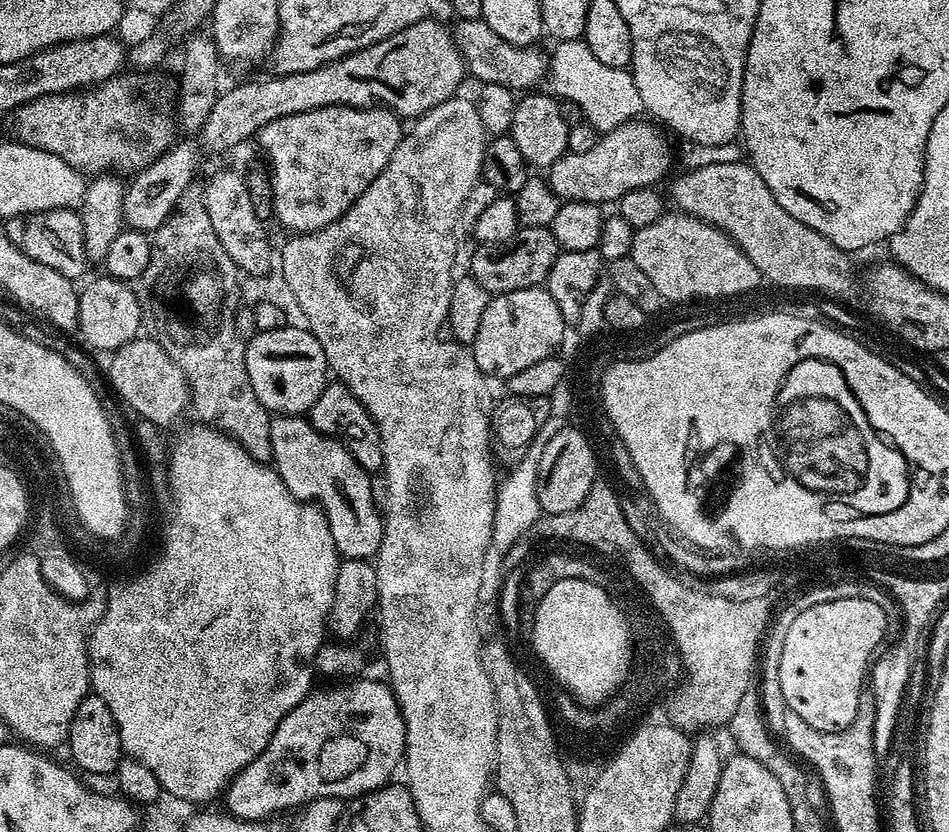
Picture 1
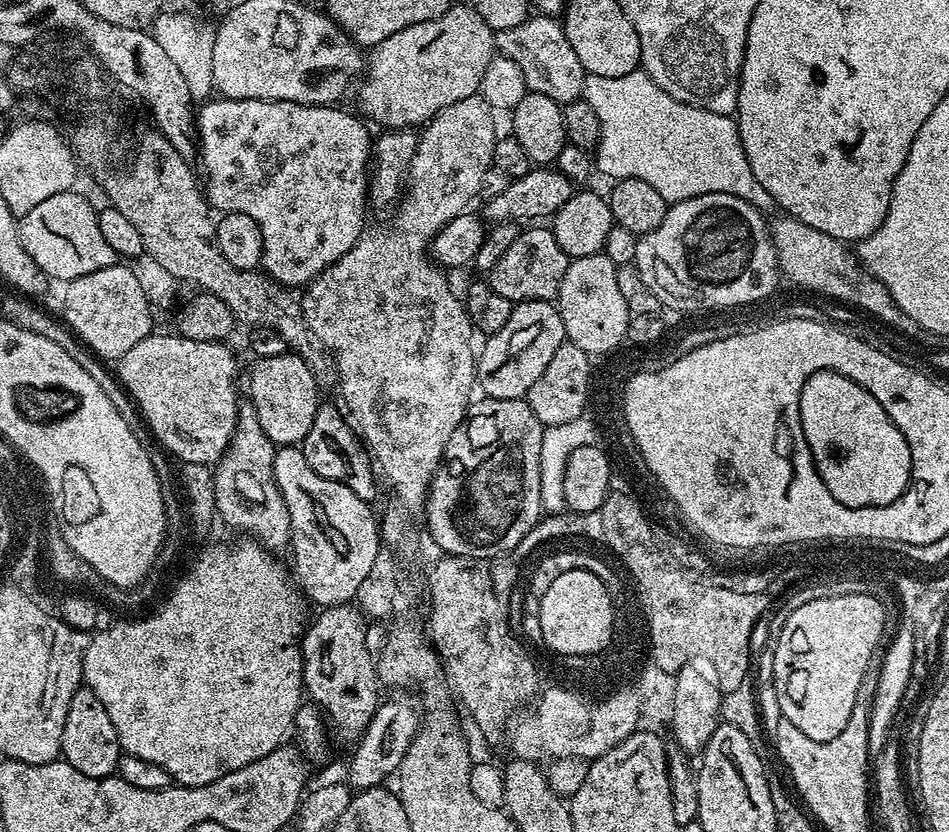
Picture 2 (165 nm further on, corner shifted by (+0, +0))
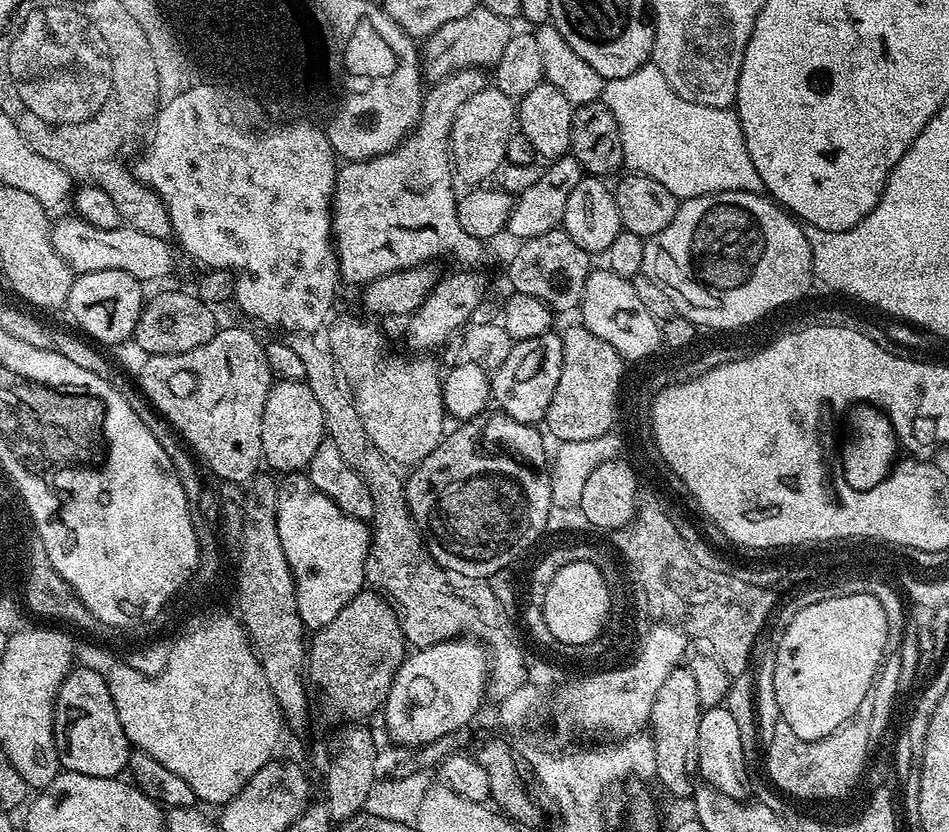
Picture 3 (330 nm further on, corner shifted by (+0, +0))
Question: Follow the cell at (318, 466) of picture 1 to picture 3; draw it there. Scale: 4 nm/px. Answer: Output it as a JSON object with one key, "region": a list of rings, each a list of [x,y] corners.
{"region":[[[288,474],[279,481],[278,491],[276,493],[276,521],[278,522],[278,538],[282,538],[282,550],[286,550],[286,562],[290,566],[292,577],[294,578],[298,614],[302,618],[305,629],[319,630],[324,628],[328,623],[334,622],[334,618],[337,617],[338,612],[365,587],[366,577],[364,575],[364,567],[366,566],[366,558],[368,557],[368,550],[370,547],[369,525],[363,520],[346,514],[333,500],[326,498],[326,494],[322,494],[318,491],[316,487],[309,482],[307,475],[304,474]]]}

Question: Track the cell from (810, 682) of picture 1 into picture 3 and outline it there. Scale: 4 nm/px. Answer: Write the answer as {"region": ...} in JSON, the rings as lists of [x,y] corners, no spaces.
{"region":[[[862,593],[850,594],[844,597],[832,597],[828,601],[818,602],[817,605],[807,606],[786,626],[784,632],[780,635],[778,643],[775,645],[774,693],[777,694],[781,721],[788,724],[790,730],[794,730],[794,734],[798,734],[798,738],[803,740],[821,740],[830,734],[834,734],[834,730],[838,730],[841,726],[848,723],[848,719],[863,705],[863,700],[867,697],[867,692],[874,687],[874,681],[877,679],[884,663],[886,626],[886,613],[882,610],[882,604],[870,594]]]}

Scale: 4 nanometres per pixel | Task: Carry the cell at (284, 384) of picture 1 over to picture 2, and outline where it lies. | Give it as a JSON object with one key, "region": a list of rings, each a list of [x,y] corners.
{"region":[[[291,350],[274,354],[274,358],[259,357],[255,363],[248,380],[248,392],[252,395],[250,403],[258,414],[258,422],[262,422],[262,430],[266,430],[266,438],[277,446],[299,445],[306,434],[310,434],[314,414],[322,403],[321,397],[316,397],[318,385],[310,366]]]}

